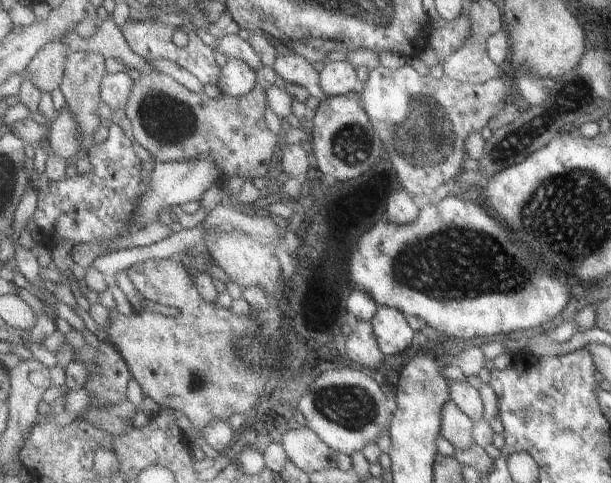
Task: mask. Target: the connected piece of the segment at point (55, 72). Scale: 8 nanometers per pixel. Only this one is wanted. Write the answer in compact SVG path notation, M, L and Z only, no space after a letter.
M59 40L47 42L29 62L24 75L39 91L51 94L63 81L66 55L70 51Z

